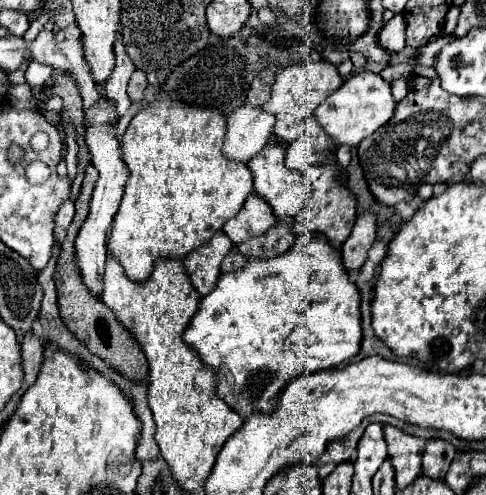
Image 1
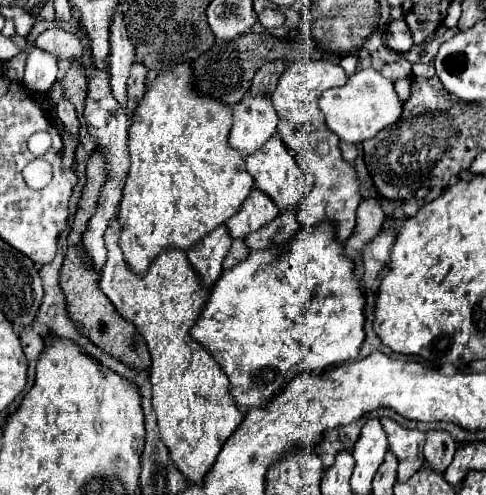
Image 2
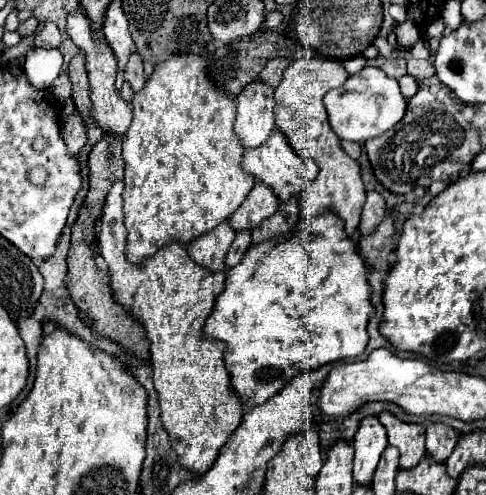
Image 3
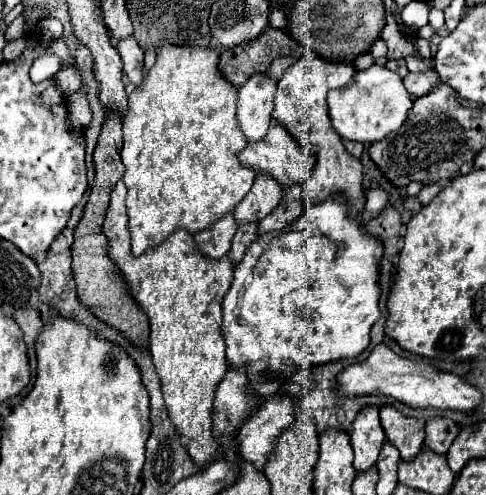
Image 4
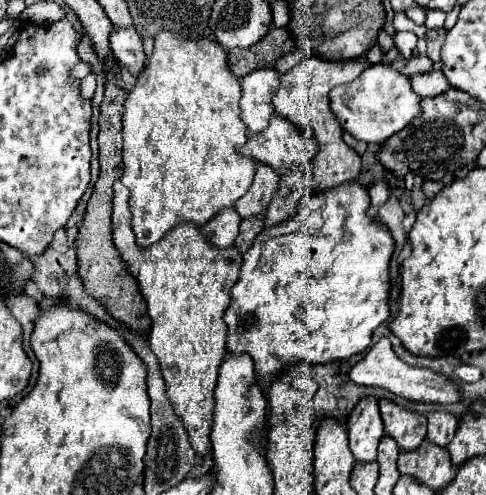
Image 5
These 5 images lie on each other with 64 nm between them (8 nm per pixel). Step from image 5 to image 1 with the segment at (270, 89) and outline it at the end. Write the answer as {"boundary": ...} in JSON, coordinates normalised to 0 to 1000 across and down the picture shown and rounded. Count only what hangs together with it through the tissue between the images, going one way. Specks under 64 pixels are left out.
{"boundary":[[[502,210],[469,234],[469,267],[461,279],[457,311],[469,323],[510,331],[510,323],[547,295],[547,283],[560,271],[560,255],[560,230],[543,226],[539,218]]]}

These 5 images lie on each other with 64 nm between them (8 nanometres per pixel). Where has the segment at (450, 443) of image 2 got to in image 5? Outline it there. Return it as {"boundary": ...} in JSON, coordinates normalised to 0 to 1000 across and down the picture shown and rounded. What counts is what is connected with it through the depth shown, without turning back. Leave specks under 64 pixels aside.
{"boundary":[[[885,832],[881,836],[881,877],[877,885],[905,905],[918,905],[942,865],[942,848],[922,832]]]}

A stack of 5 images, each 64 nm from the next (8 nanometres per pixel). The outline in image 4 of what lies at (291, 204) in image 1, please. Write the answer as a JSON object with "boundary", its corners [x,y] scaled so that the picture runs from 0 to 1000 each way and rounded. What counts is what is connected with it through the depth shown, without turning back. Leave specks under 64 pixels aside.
{"boundary":[[[560,246],[551,271],[543,283],[527,287],[527,291],[510,291],[494,311],[494,331],[523,343],[523,347],[539,347],[551,352],[556,360],[564,360],[580,380],[593,380],[601,372],[626,372],[646,339],[646,315],[634,315],[609,283],[601,283],[601,275],[588,267],[584,255],[576,255],[572,246]]]}

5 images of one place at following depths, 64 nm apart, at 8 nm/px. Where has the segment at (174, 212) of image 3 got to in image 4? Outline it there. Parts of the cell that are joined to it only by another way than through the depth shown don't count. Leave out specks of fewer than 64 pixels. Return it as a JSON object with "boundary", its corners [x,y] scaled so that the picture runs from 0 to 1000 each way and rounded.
{"boundary":[[[329,89],[329,101],[325,101],[325,113],[321,113],[321,129],[305,141],[296,166],[267,190],[263,198],[263,234],[255,242],[255,299],[251,299],[251,327],[259,335],[259,352],[255,352],[255,372],[263,380],[263,392],[259,392],[259,424],[263,424],[263,465],[267,465],[267,477],[272,477],[272,513],[276,517],[288,517],[296,505],[309,505],[313,497],[325,497],[333,493],[354,469],[379,461],[383,469],[391,473],[403,473],[420,461],[428,461],[432,453],[440,453],[444,444],[453,444],[457,436],[473,432],[486,412],[514,388],[519,372],[523,372],[523,360],[527,360],[527,347],[514,343],[514,339],[502,339],[494,335],[494,323],[490,323],[490,307],[506,299],[506,283],[502,275],[494,271],[494,255],[486,246],[486,202],[490,202],[490,182],[469,170],[469,162],[461,162],[449,145],[449,105],[436,101],[436,97],[395,97],[395,93],[354,93],[354,89]]]}

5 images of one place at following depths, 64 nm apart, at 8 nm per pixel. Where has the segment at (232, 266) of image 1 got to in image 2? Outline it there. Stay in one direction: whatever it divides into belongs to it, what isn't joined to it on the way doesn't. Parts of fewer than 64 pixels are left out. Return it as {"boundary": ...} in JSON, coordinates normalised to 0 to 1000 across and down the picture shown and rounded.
{"boundary":[[[481,485],[469,517],[461,521],[461,545],[486,537],[490,529],[498,529],[498,525],[506,525],[506,521],[510,521],[510,501],[506,501],[502,485]]]}

